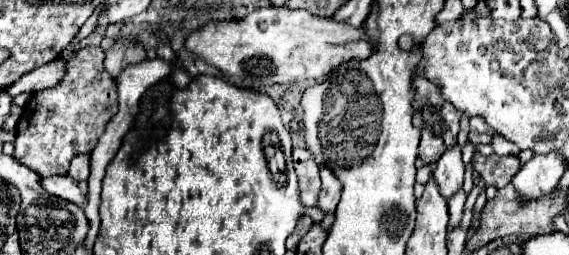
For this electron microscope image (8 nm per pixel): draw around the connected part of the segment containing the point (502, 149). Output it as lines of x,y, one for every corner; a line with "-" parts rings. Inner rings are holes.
494,134
494,138
492,138
492,148
494,148
496,154
518,154
520,152
518,146
512,146
506,138
500,140
498,134

